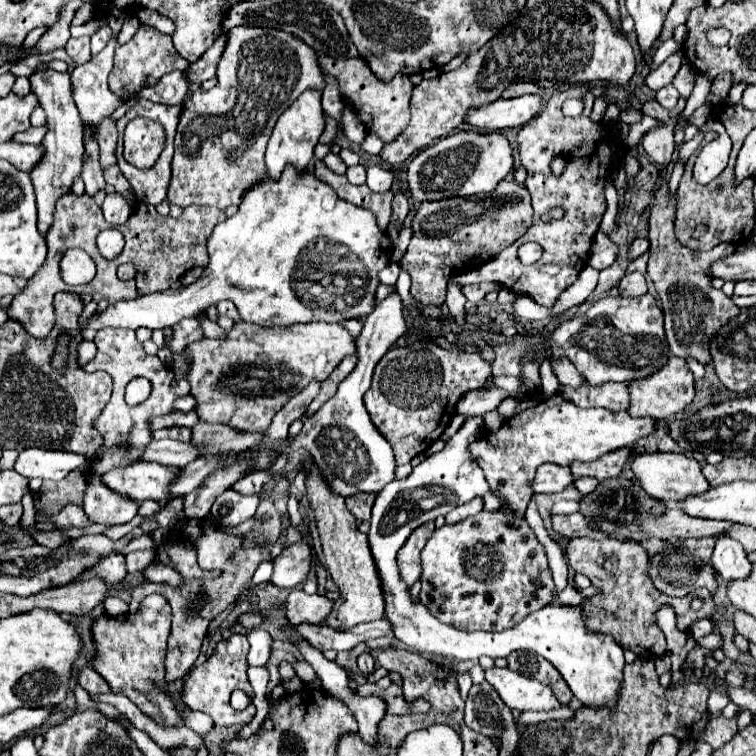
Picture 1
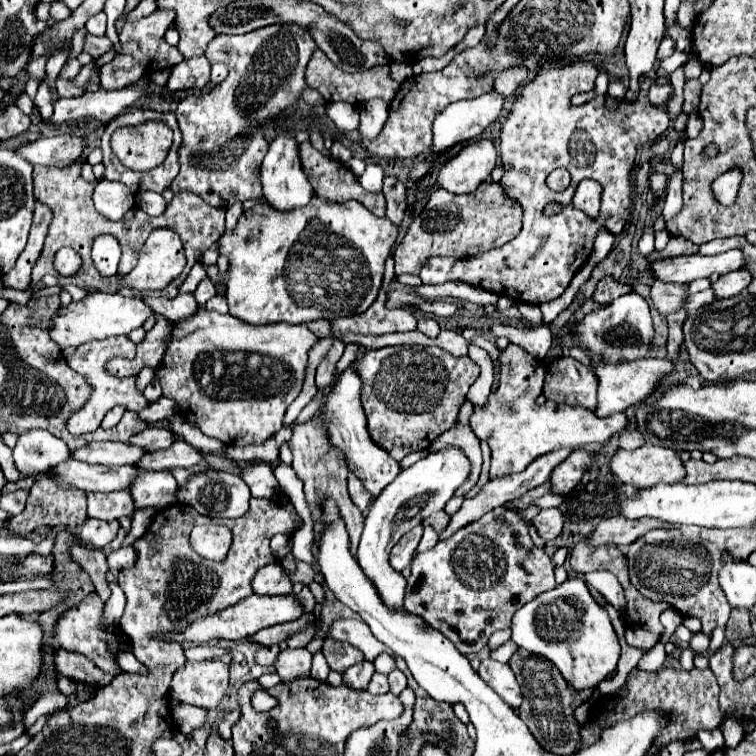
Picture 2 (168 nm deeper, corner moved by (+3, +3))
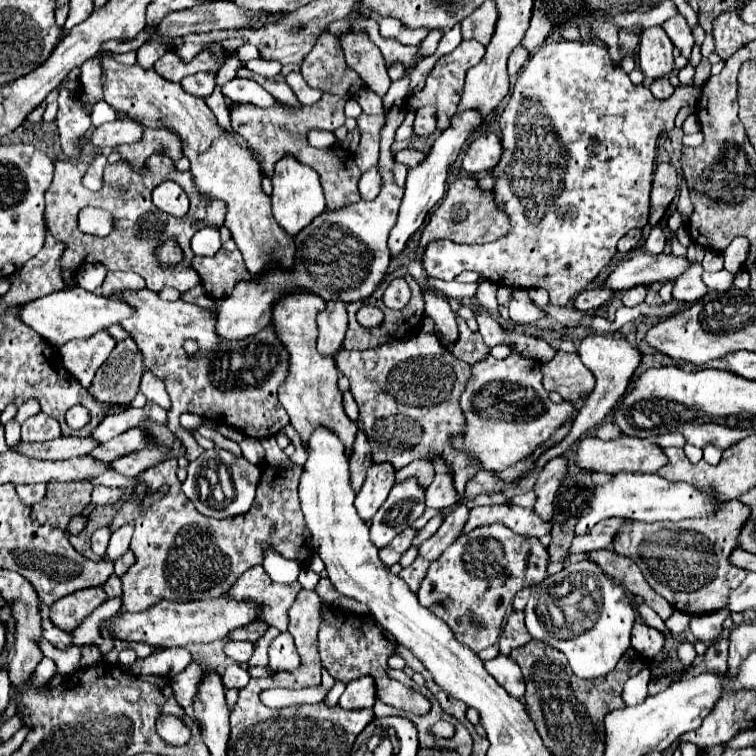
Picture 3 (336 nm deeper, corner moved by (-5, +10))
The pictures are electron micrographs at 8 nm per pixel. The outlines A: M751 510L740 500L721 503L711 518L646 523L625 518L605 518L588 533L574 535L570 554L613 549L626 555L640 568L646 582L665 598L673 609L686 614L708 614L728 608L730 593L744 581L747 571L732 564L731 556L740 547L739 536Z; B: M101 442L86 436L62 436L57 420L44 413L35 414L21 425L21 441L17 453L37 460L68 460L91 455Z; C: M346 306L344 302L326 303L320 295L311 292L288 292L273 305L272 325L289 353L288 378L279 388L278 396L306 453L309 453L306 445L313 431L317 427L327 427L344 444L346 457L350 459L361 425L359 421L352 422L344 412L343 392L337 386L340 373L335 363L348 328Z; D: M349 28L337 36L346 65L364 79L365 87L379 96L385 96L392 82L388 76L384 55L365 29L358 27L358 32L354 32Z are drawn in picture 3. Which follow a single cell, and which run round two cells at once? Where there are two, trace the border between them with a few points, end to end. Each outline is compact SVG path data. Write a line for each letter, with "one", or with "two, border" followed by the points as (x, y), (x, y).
A: two, border (629, 522), (625, 522), (616, 531), (612, 542), (613, 548)
B: two, border (61, 436), (48, 441), (21, 441)
C: two, border (327, 303), (316, 318), (316, 349), (323, 355), (334, 357)
D: one

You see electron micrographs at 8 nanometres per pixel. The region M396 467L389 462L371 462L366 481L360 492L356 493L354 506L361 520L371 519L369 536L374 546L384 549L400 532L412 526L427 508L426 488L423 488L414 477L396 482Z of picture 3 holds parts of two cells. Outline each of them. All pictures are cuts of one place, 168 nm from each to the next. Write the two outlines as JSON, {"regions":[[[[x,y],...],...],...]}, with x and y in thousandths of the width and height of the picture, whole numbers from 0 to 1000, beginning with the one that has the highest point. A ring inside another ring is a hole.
{"regions":[[[[491,611],[484,636],[468,663],[478,688],[485,689],[497,681],[525,639],[524,624],[524,618],[515,611]]],[[[548,631],[524,639],[497,681],[491,685],[488,709],[495,722],[508,726],[529,704],[545,696],[565,672],[563,646]]]]}

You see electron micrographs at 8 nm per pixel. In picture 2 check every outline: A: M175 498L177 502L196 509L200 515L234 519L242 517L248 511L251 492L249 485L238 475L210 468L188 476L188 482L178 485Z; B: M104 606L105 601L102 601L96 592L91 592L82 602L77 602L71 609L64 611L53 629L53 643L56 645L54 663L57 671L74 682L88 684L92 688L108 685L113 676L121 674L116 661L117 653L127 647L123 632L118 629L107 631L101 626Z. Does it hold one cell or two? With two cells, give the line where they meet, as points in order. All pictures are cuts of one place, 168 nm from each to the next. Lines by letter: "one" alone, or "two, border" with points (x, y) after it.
A: one
B: two, border (56, 647), (63, 647), (83, 654), (100, 669), (112, 676)

